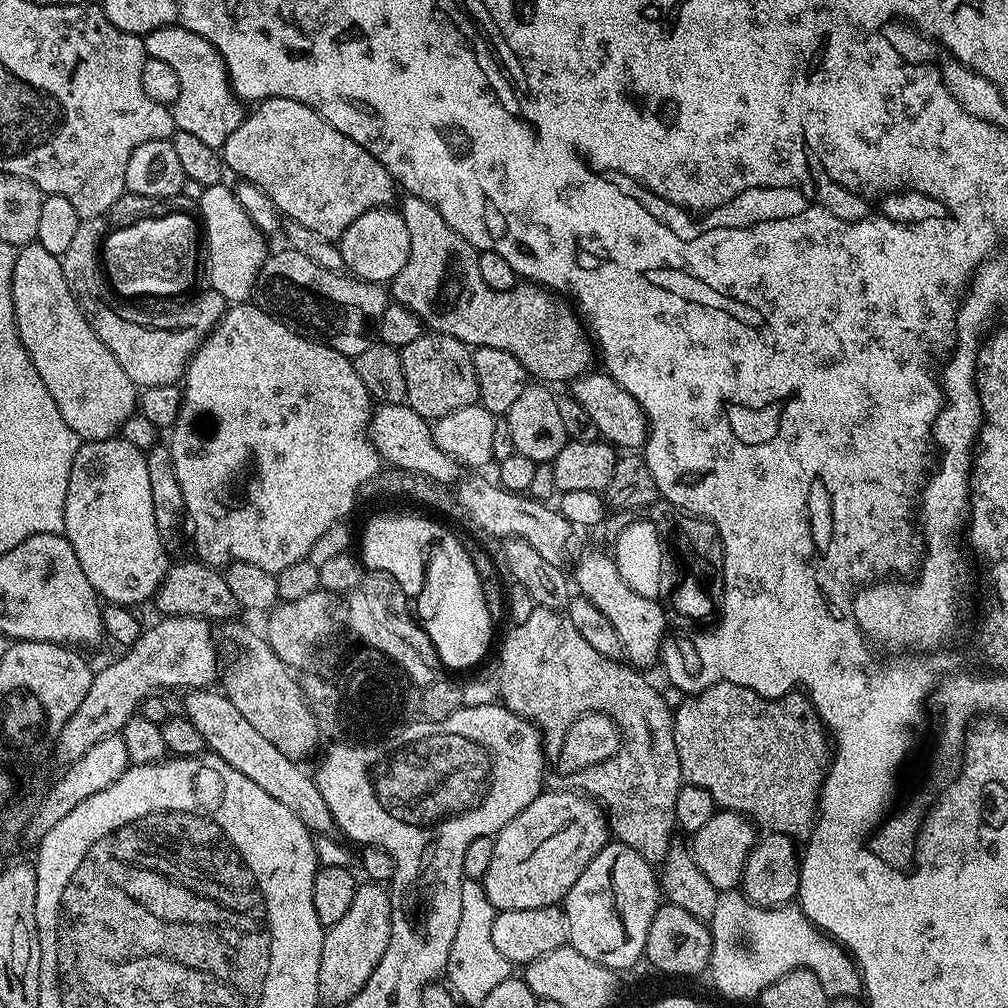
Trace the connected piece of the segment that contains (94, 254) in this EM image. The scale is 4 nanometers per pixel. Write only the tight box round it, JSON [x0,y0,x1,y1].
[60,216,226,389]

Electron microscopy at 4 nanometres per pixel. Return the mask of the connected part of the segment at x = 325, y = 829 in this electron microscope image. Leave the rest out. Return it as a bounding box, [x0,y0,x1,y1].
[182,687,334,833]

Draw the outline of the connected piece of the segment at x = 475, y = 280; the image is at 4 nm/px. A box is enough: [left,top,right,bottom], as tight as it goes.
[390,195,593,382]

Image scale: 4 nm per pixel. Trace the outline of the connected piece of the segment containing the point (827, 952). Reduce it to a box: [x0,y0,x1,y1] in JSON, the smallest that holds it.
[710,890,860,1000]

